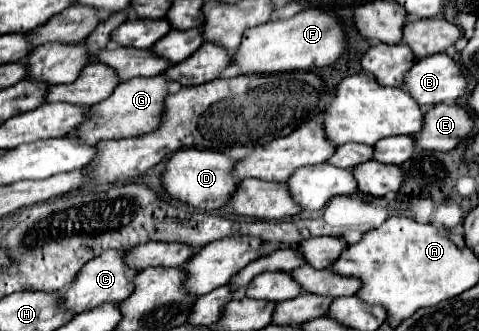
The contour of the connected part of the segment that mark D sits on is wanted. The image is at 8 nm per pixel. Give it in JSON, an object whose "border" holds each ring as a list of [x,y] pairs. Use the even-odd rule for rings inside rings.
{"border":[[[177,150],[169,160],[167,166],[161,174],[161,186],[163,190],[183,202],[189,204],[193,208],[201,208],[201,210],[217,210],[223,208],[229,202],[229,194],[233,194],[235,186],[239,184],[239,180],[235,180],[231,176],[231,168],[237,160],[223,156],[219,152],[211,152],[211,150]]]}

